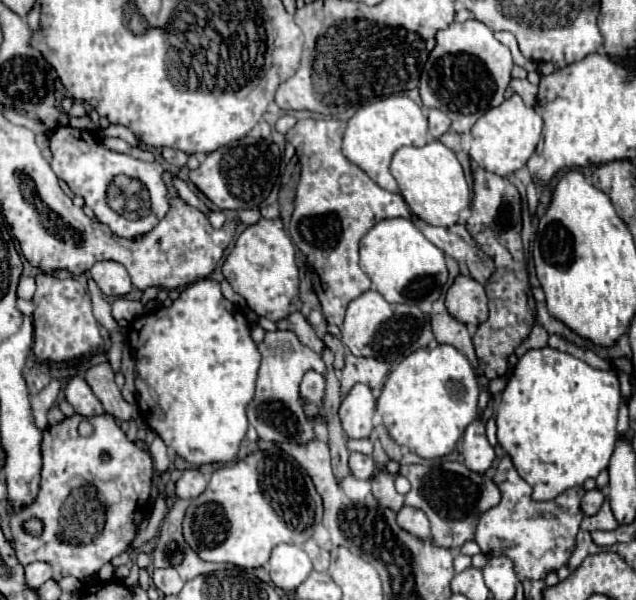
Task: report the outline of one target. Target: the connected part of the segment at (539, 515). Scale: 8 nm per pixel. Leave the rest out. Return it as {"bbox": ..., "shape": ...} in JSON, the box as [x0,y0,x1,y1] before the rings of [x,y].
{"bbox":[475,454,585,580],"shape":[[[507,454],[497,462],[493,482],[497,482],[497,488],[501,490],[501,502],[479,518],[475,542],[479,544],[481,552],[485,556],[507,556],[515,564],[517,576],[531,580],[545,578],[549,570],[559,570],[561,566],[567,566],[569,556],[575,548],[579,524],[583,520],[579,502],[585,490],[569,488],[555,500],[533,502],[531,486],[517,474]]]}

